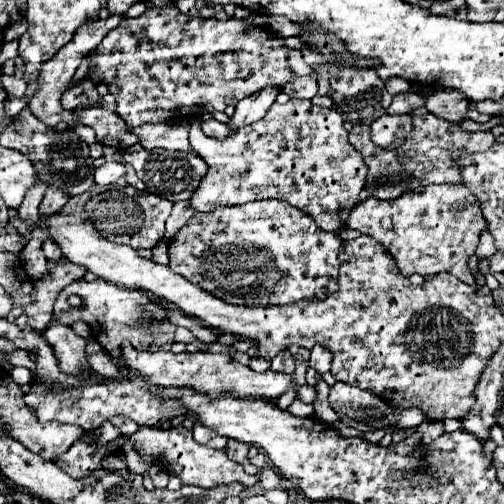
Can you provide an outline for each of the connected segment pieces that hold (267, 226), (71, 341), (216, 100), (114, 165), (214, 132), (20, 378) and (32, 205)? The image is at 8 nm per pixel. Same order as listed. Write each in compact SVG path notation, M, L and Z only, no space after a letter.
M250 201L246 205L232 205L214 209L210 213L196 213L170 241L170 269L200 289L232 303L232 305L284 305L306 297L324 299L336 291L338 277L338 247L342 239L338 233L326 233L314 219L286 201Z
M54 319L48 325L48 329L44 331L44 339L54 349L58 367L64 373L84 375L90 369L90 363L88 363L88 357L86 357L86 347L90 343L88 337L76 335L70 327L66 327L66 325L62 325Z
M176 3L148 7L140 17L124 17L98 49L86 77L104 81L116 97L116 113L128 127L144 123L176 123L200 113L224 111L246 95L268 85L286 85L292 71L286 65L284 39L268 27L252 27L235 18L222 22L184 15Z
M108 161L102 167L94 169L94 181L98 185L108 185L108 183L116 183L122 175L126 173L126 165L118 163L118 161Z
M214 118L200 121L200 125L205 135L208 137L224 139L234 133L226 123L221 123Z
M14 367L14 369L10 371L10 375L12 375L12 379L14 379L18 385L28 385L28 383L30 383L30 377L34 377L32 371L28 371L26 367Z
M38 181L38 183L26 193L26 197L24 197L24 201L22 201L20 209L18 209L18 217L20 217L22 223L26 223L26 225L36 225L36 223L40 221L40 217L38 217L38 205L40 205L40 201L42 201L42 197L44 197L44 191L46 191L46 185Z

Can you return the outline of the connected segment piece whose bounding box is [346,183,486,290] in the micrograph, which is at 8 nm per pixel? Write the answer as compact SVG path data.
M462 183L420 186L407 190L394 201L370 197L350 211L346 225L378 239L406 277L412 273L436 275L446 271L476 290L480 288L468 271L468 259L474 255L478 237L486 229L486 219L482 217L478 199Z

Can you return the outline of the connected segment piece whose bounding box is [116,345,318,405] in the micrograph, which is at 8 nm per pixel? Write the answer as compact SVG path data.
M132 345L122 347L122 361L116 363L122 373L124 369L132 369L136 371L140 377L144 377L148 383L152 385L160 385L160 387L192 387L200 393L208 393L210 397L218 397L224 391L234 393L236 397L262 397L262 399L278 399L286 389L294 387L296 389L296 399L308 405L314 405L314 401L318 399L316 387L312 385L296 385L292 375L286 373L278 373L278 371L264 371L258 373L234 359L230 359L228 355L210 355L210 353L172 353L172 351L156 351L156 353L146 353L146 351L138 351Z

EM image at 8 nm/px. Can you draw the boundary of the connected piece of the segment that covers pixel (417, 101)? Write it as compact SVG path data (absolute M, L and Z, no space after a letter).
M408 91L408 93L398 93L398 95L394 95L394 99L392 99L392 105L390 105L390 109L388 109L386 113L390 113L390 115L410 113L412 109L416 109L416 107L422 107L422 105L426 105L426 99L424 99L422 95L418 95L418 93L412 93L412 91Z

